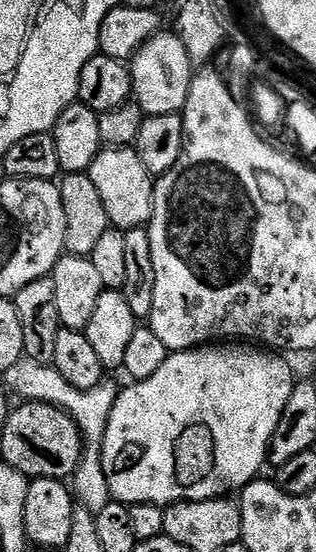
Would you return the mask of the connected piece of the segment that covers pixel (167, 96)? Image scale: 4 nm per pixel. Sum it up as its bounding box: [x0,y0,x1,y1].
[130,32,193,115]

